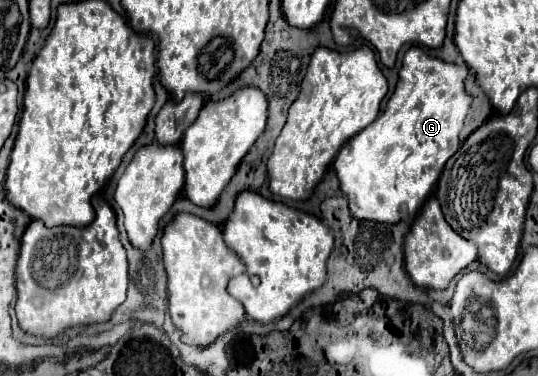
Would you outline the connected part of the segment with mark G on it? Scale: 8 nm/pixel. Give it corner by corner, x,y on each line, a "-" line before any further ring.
412,46
406,52
404,64
398,72
394,96
386,104
386,110
382,112
382,116
374,120
374,124
366,126
362,132
350,138
348,146
342,148
334,160
334,170
340,180
340,188
350,200
350,210
354,218
374,222
398,222
402,208
410,216
416,216
426,196
430,194
432,186
438,182
444,164
460,148
458,134
472,104
472,96
464,88
466,78
468,78
466,66
432,58
418,46

